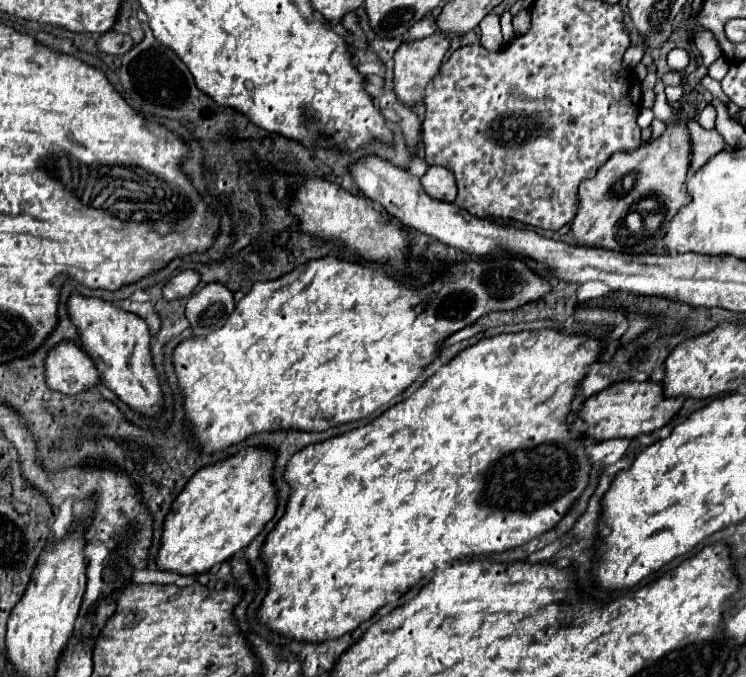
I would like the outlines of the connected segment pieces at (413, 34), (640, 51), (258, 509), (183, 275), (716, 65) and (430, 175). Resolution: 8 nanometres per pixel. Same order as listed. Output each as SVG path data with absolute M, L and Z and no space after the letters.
M434 19L418 21L418 23L414 23L414 25L408 29L408 37L406 37L406 41L416 41L416 39L430 37L434 31L436 31L436 23L434 23Z
M642 45L631 46L623 55L623 63L626 67L634 68L644 55L644 48Z
M250 447L192 475L164 519L156 555L158 569L192 577L210 571L216 563L224 563L248 547L276 513L272 467L274 455L270 451Z
M186 269L180 271L178 275L174 275L162 289L162 295L166 301L174 301L174 299L182 299L188 297L190 293L194 293L196 285L200 283L200 273L194 269Z
M724 57L717 59L708 69L708 75L717 81L721 81L730 68L730 62Z
M430 167L428 173L420 181L422 181L424 191L432 199L454 203L454 199L456 199L456 183L454 183L454 175L446 167Z

